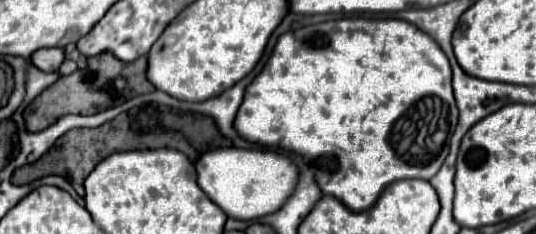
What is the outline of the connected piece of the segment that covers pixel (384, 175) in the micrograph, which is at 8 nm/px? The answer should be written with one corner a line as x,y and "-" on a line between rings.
341,18
341,20
311,24
311,26
283,34
279,38
269,62
265,64
263,72
247,86
245,100
243,100
243,104
237,112
237,118
235,118
235,128
245,140
257,142
263,146
285,148
285,150
305,156
309,166
313,168
315,180
317,180
319,188
323,190
323,194
339,198
347,208
351,208
355,212
371,208
375,204
375,200
379,198
379,194
385,190
385,186
395,180
403,180
403,178
429,180
429,178
433,178
449,154
449,142
451,142
455,126
457,126
457,104
455,104
453,90
451,90
451,66
449,66
447,56
443,54
439,44
433,38
429,38
425,32
421,32
419,28
415,28
409,22
395,20
395,18
385,18
385,20

